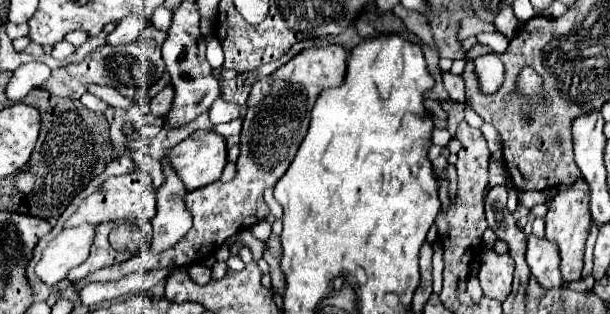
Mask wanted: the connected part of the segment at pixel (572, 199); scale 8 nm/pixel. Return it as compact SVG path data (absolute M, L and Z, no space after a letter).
M580 177L576 179L568 189L556 193L556 197L548 203L546 213L546 237L550 241L556 241L560 247L562 257L562 277L566 281L578 281L582 275L582 257L584 257L584 243L590 229L590 185Z

